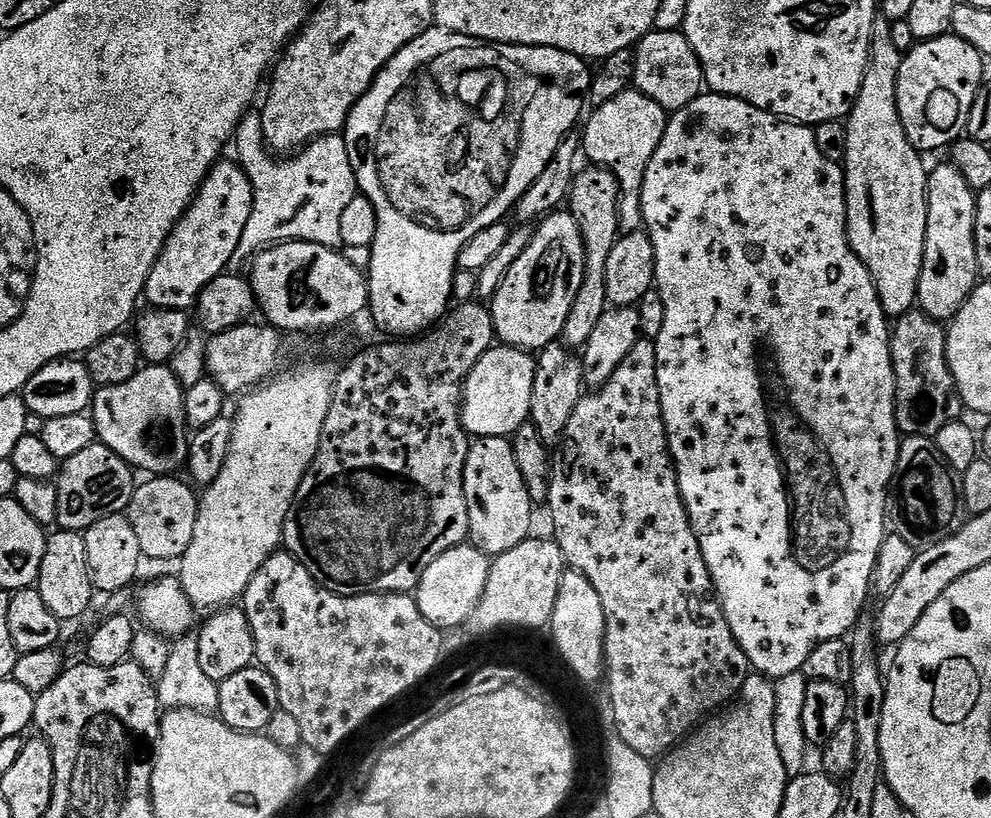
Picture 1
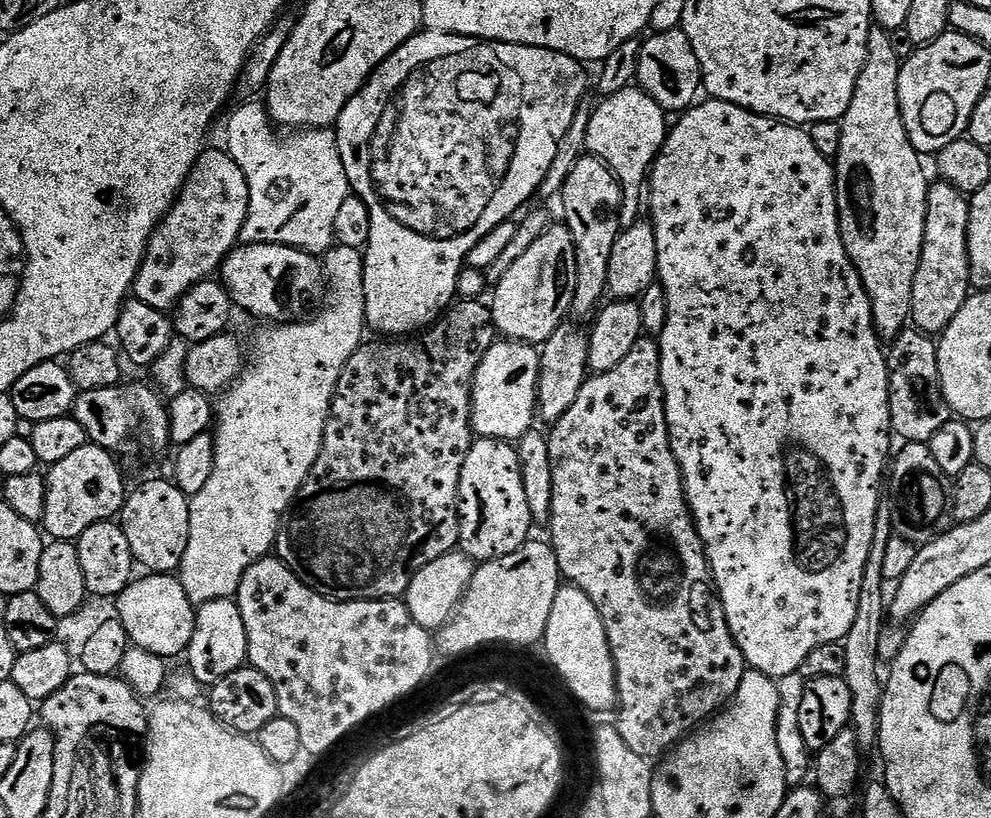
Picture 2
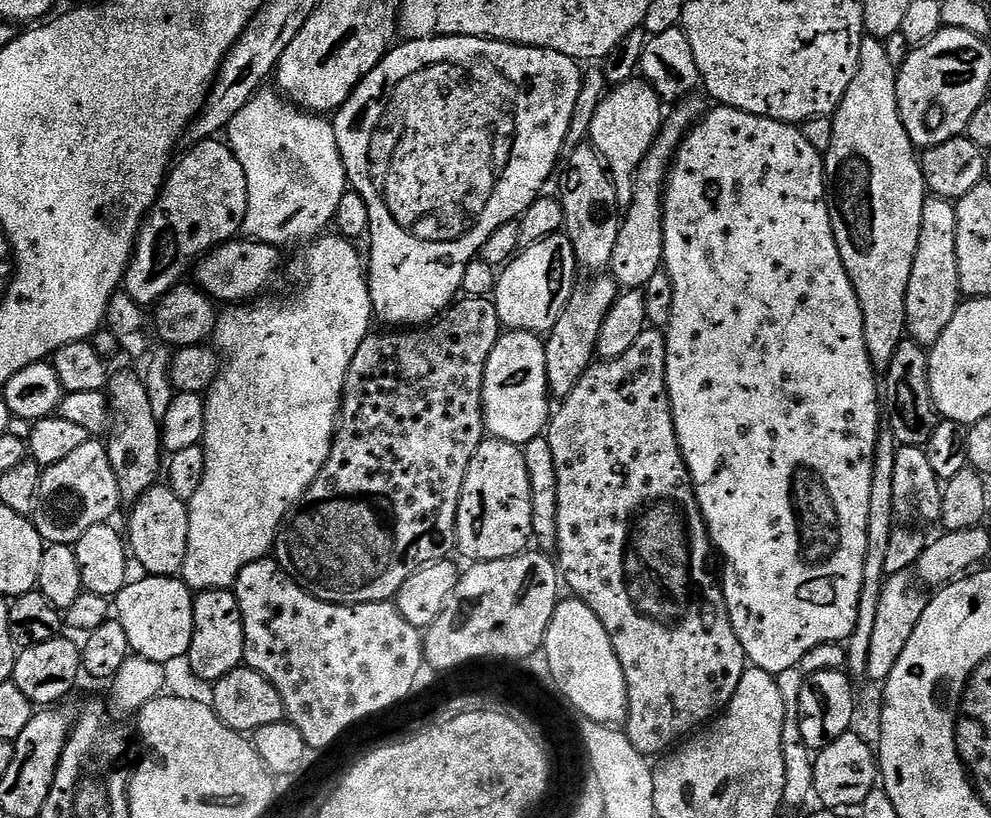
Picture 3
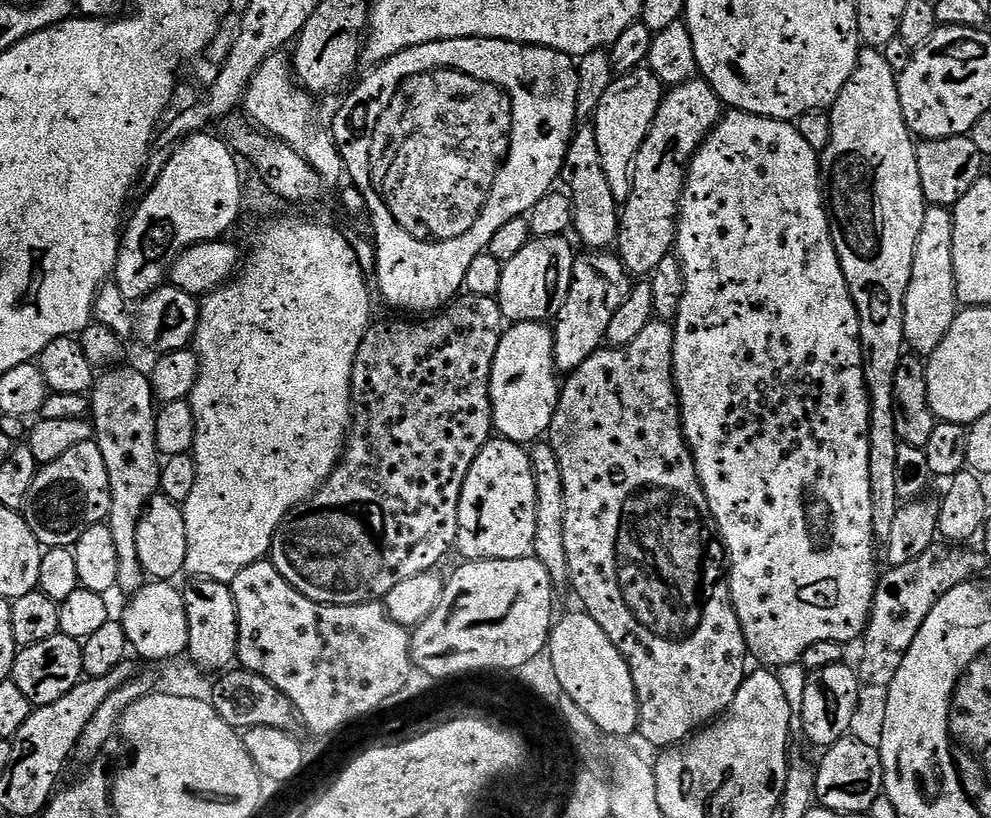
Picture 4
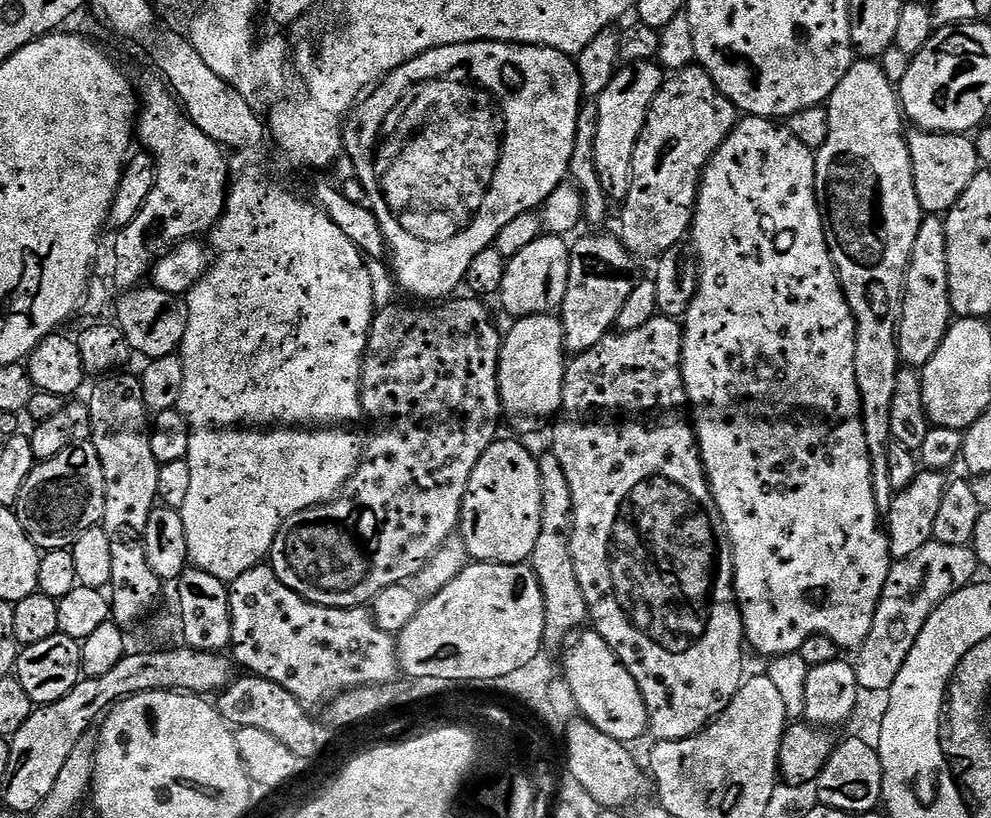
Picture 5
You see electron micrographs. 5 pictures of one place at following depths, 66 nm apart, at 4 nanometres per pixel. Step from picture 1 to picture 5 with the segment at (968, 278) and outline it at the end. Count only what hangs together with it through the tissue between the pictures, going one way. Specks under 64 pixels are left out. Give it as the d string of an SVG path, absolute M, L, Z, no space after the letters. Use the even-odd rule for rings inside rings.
M925 215L918 226L918 238L914 238L908 273L904 275L904 299L900 305L896 341L901 361L913 370L923 369L924 364L934 358L938 346L942 346L942 338L948 333L948 325L954 319L948 293L945 234L946 226L939 215Z

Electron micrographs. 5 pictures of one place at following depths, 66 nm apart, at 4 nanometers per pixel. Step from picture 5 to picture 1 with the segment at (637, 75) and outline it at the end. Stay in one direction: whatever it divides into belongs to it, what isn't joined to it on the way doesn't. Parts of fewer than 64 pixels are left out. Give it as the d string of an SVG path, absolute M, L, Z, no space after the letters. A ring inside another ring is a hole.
M629 90L610 98L602 106L592 108L592 117L582 131L582 152L588 155L593 165L613 175L620 188L619 194L619 231L627 234L642 228L640 215L640 187L658 142L668 125L669 113L658 102L646 98L642 93Z

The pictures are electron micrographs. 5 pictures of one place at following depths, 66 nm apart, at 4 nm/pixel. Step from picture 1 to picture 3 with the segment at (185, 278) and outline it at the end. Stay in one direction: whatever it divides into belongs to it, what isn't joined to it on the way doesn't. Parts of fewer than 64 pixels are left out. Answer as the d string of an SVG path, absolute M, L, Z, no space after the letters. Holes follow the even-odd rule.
M219 139L204 140L191 145L184 157L175 161L168 173L156 205L144 217L140 233L136 235L136 248L124 275L123 291L144 307L151 307L172 288L183 281L183 276L199 261L220 244L227 244L243 229L246 218L246 174L242 162L233 154L227 143Z

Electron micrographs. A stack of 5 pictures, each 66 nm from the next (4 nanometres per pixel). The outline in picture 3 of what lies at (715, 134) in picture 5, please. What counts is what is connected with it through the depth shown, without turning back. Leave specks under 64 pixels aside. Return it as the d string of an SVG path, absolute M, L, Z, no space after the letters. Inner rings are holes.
M680 102L671 109L670 115L660 125L660 133L650 146L646 158L642 158L636 171L636 185L630 206L623 213L618 230L618 240L614 244L614 254L610 265L610 275L624 290L640 290L654 274L661 271L664 262L664 186L668 169L680 151L680 144L698 119L698 111L692 102Z

